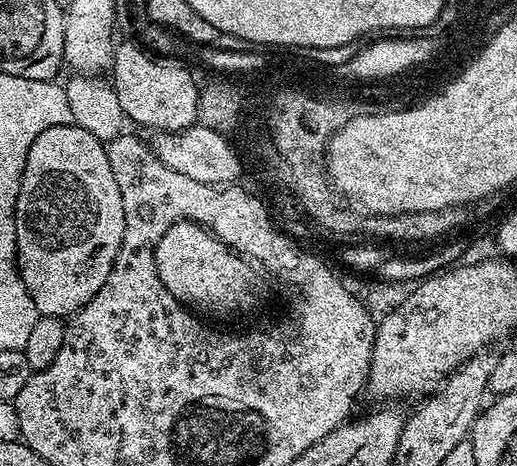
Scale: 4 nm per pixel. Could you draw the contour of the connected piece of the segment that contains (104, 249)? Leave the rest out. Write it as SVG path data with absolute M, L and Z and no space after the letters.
M75 124L46 128L30 144L16 201L16 265L41 315L64 320L92 299L94 292L106 284L110 268L114 268L125 228L122 192L118 192L105 143Z

